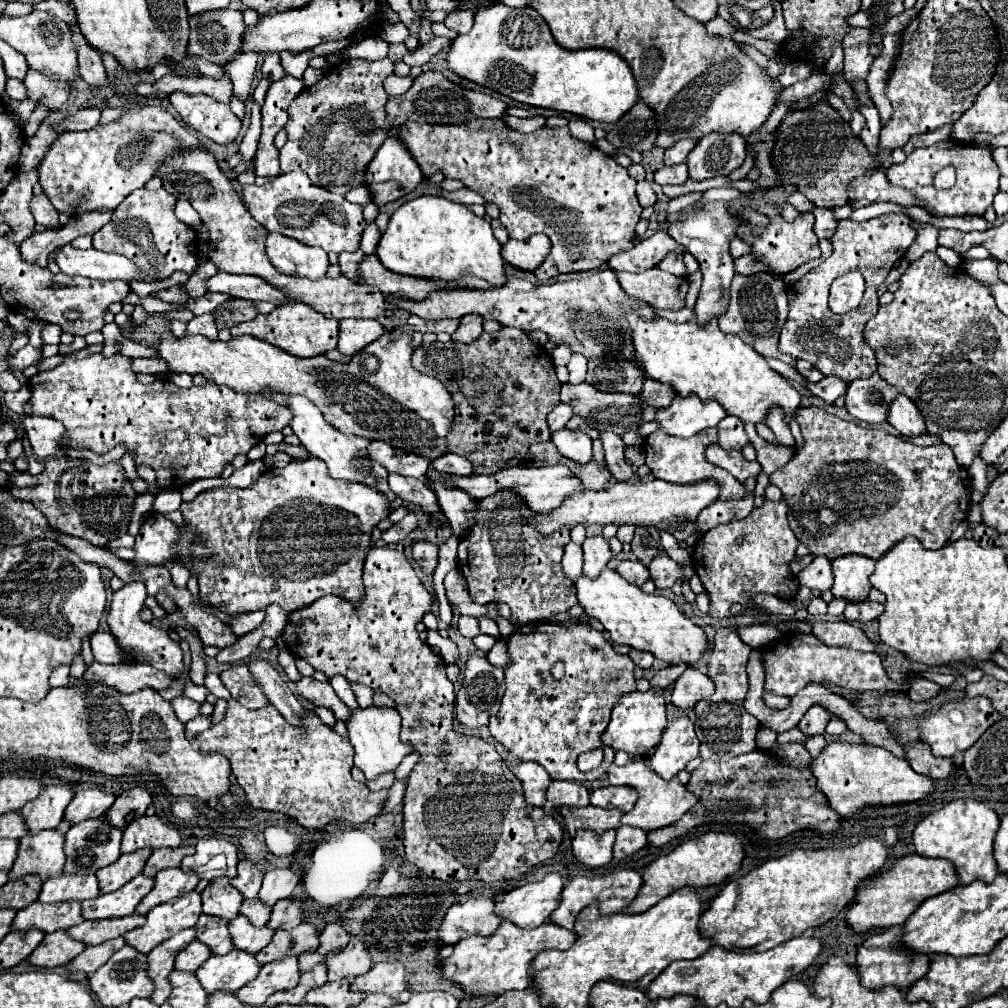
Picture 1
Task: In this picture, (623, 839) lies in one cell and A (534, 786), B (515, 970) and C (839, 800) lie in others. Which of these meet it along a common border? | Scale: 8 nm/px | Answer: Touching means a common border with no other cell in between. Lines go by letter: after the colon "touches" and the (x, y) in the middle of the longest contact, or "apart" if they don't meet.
A: apart
B: apart
C: apart

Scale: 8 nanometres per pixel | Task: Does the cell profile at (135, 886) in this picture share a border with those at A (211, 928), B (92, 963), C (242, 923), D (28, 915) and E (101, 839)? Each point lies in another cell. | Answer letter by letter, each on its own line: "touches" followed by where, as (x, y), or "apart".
A: apart
B: apart
C: apart
D: touches (81, 911)
E: apart

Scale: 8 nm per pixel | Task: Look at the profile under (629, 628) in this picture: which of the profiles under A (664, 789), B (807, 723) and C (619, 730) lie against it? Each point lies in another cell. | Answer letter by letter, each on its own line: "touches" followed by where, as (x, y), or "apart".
A: apart
B: apart
C: apart

